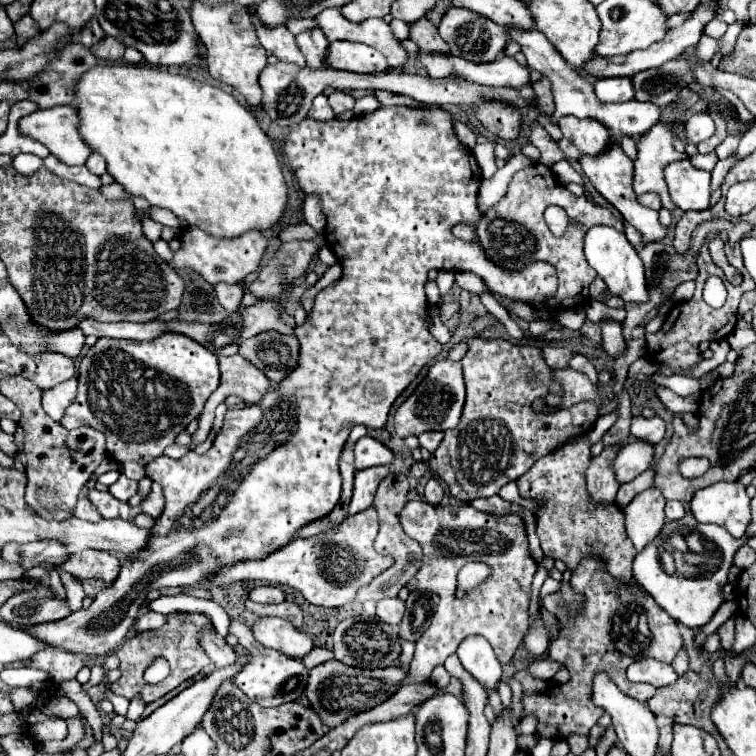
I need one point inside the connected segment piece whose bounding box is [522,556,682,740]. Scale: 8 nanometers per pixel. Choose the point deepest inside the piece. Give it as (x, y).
(615, 631)

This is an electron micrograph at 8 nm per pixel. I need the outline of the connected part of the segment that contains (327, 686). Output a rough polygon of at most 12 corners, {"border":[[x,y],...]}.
{"border":[[310,670],[306,698],[336,728],[398,692],[406,670]]}

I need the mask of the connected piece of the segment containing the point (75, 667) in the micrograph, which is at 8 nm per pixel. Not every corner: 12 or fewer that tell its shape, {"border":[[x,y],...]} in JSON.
{"border":[[48,646],[30,666],[46,670],[52,682],[76,678],[84,666],[78,654]]}

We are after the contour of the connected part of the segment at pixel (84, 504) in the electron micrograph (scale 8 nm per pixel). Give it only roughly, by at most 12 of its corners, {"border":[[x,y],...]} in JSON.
{"border":[[80,498],[74,516],[90,522],[102,520],[88,498]]}

